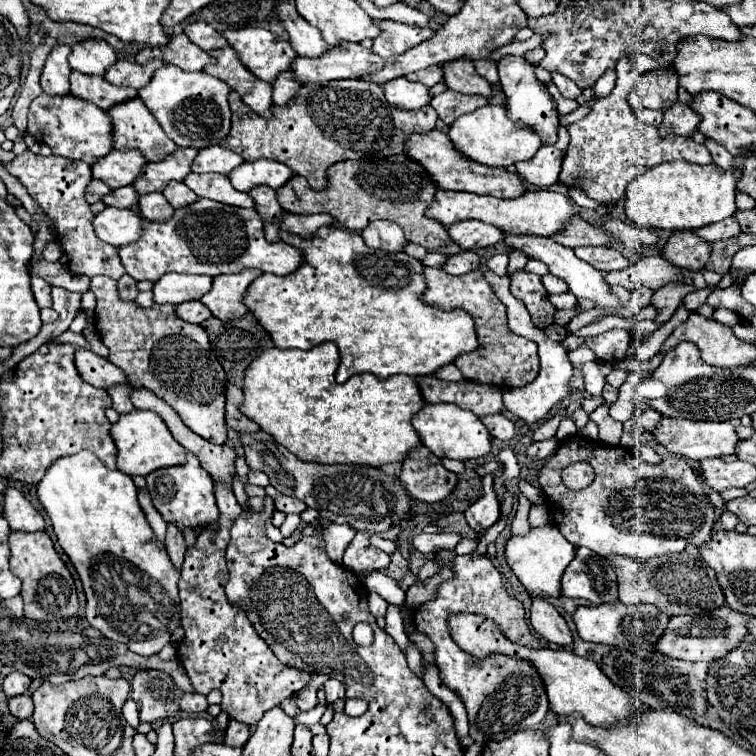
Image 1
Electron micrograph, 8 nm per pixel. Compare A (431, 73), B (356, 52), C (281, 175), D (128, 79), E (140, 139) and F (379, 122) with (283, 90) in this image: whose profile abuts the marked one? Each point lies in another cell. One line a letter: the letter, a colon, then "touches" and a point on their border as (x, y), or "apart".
A: apart
B: touches (294, 77)
C: apart
D: apart
E: apart
F: touches (294, 95)

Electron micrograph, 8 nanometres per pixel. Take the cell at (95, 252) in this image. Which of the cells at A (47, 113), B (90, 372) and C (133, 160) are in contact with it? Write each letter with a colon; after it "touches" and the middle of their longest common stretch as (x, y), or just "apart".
A: touches (72, 158)
B: apart
C: touches (91, 171)

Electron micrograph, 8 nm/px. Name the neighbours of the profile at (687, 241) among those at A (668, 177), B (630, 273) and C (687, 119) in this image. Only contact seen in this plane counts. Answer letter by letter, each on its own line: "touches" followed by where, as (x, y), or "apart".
A: touches (681, 230)
B: touches (672, 263)
C: apart

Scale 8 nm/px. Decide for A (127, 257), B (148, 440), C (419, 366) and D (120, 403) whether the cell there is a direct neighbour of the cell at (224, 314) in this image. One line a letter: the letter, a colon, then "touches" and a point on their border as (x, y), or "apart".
A: touches (240, 271)
B: apart
C: touches (246, 293)
D: apart

